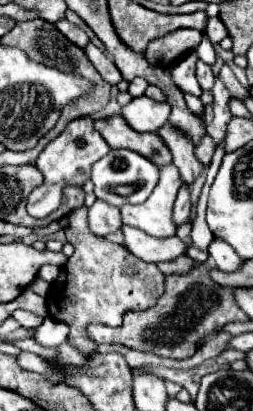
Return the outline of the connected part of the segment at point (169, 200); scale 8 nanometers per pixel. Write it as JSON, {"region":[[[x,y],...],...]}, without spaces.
{"region":[[[174,165],[160,169],[160,181],[154,187],[152,195],[140,205],[124,205],[122,223],[142,229],[154,237],[172,237],[176,235],[176,223],[172,219],[172,207],[176,193],[182,185],[182,177]]]}

